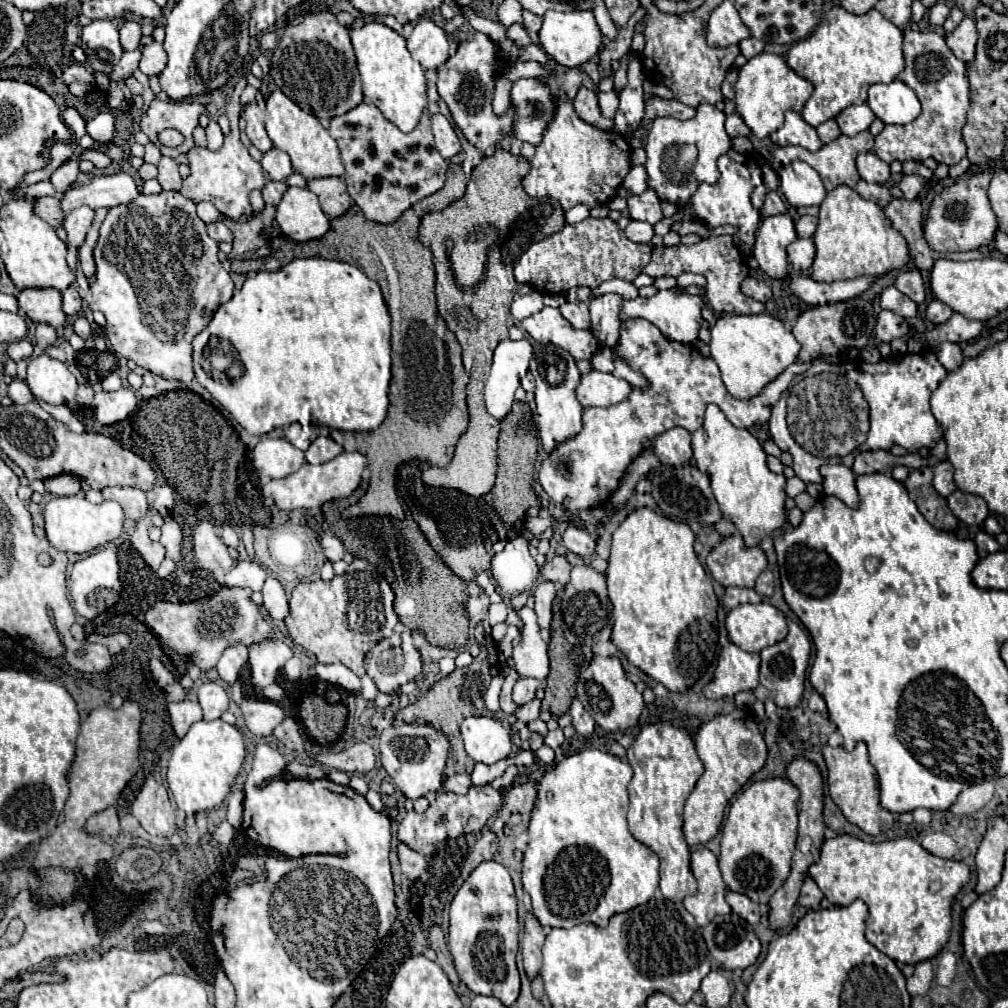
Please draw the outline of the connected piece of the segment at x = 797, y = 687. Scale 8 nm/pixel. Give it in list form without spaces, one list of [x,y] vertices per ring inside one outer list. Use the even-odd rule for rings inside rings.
[[[789,621],[789,635],[771,645],[765,647],[761,651],[761,685],[769,691],[769,697],[773,699],[773,703],[777,707],[785,707],[785,709],[795,709],[801,699],[803,699],[803,683],[805,683],[805,675],[807,675],[807,665],[809,665],[809,653],[811,653],[811,643],[807,639],[807,635],[803,633],[803,629]]]

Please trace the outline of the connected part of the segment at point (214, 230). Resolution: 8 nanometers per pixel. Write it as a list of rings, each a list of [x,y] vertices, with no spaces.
[[[221,221],[209,223],[209,225],[207,225],[207,233],[209,233],[209,237],[213,237],[215,241],[227,241],[227,243],[233,241],[233,233],[231,233]]]

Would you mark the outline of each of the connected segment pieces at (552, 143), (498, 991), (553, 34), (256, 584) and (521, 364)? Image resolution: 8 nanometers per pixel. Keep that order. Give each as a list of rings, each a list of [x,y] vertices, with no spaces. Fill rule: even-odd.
[[[563,89],[553,91],[553,101],[557,101],[557,113],[553,113],[553,121],[549,121],[549,129],[545,129],[541,145],[537,145],[529,161],[531,171],[523,179],[527,195],[557,199],[563,209],[571,209],[577,203],[585,207],[609,203],[631,169],[631,145],[621,133],[601,131],[581,121]]]
[[[485,861],[481,863],[469,877],[467,881],[461,885],[461,889],[457,891],[457,895],[451,901],[451,909],[449,909],[449,951],[453,955],[455,961],[455,969],[459,973],[459,979],[473,991],[479,995],[495,995],[503,1001],[505,1007],[511,1007],[515,1003],[515,999],[519,997],[519,971],[515,967],[515,955],[519,949],[519,923],[517,923],[517,899],[515,899],[515,891],[513,891],[513,883],[511,883],[511,875],[509,871],[497,863],[497,861]]]
[[[549,11],[543,15],[539,41],[549,57],[553,57],[559,65],[573,69],[573,67],[587,63],[589,59],[593,59],[597,55],[597,49],[601,49],[603,33],[599,31],[599,27],[595,23],[593,11],[569,11],[569,13]]]
[[[237,561],[235,567],[219,577],[219,583],[225,587],[239,587],[239,589],[251,589],[251,591],[261,591],[263,581],[267,573],[261,565],[255,561]]]
[[[505,339],[495,347],[491,373],[485,381],[485,407],[495,419],[503,419],[513,405],[519,383],[519,371],[527,371],[531,361],[531,343],[527,339]]]

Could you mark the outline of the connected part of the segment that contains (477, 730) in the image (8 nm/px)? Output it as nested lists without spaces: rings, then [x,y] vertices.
[[[467,717],[461,723],[461,735],[467,755],[485,765],[493,765],[511,755],[509,731],[489,717]]]

